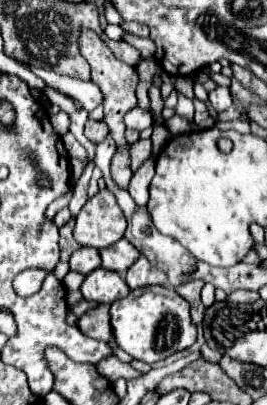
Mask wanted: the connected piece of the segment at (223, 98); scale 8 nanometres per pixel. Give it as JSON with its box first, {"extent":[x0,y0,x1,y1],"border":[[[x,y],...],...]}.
{"extent":[209,86,233,112],"border":[[[217,86],[217,88],[215,88],[211,94],[209,94],[209,102],[211,102],[211,106],[213,106],[217,112],[223,112],[223,110],[227,110],[227,108],[233,104],[229,88]]]}

